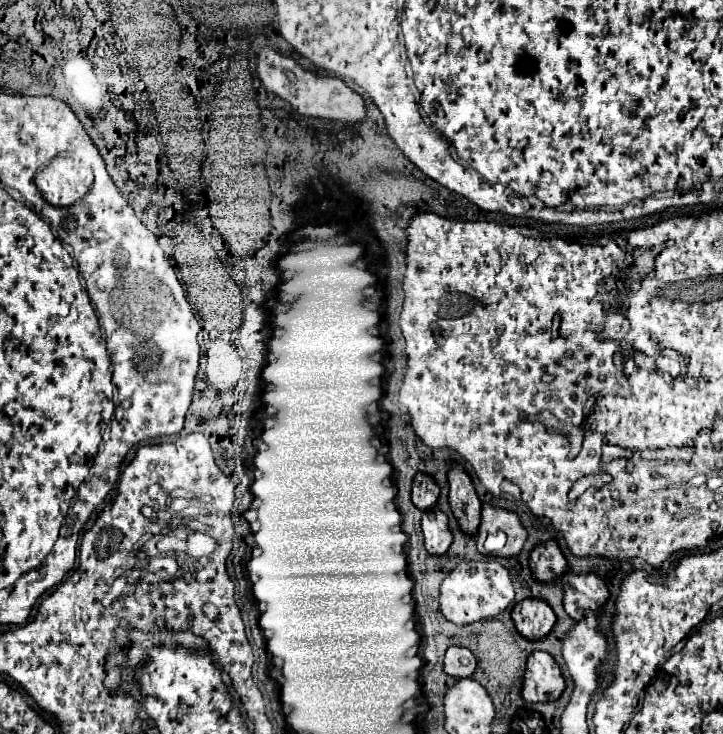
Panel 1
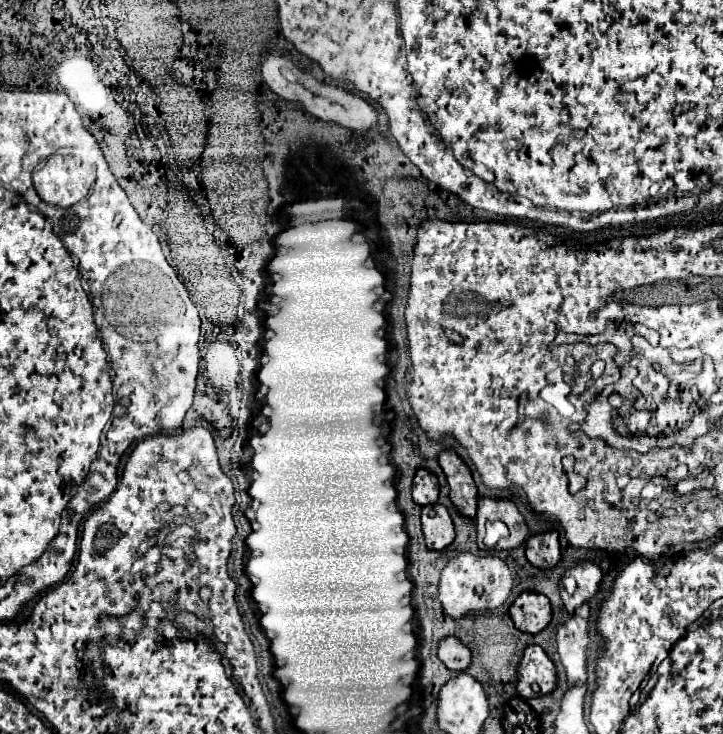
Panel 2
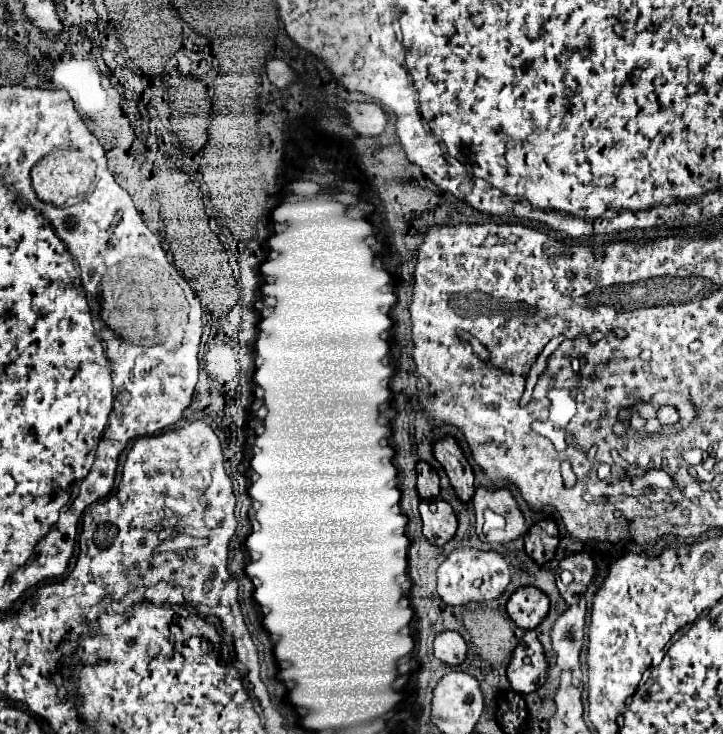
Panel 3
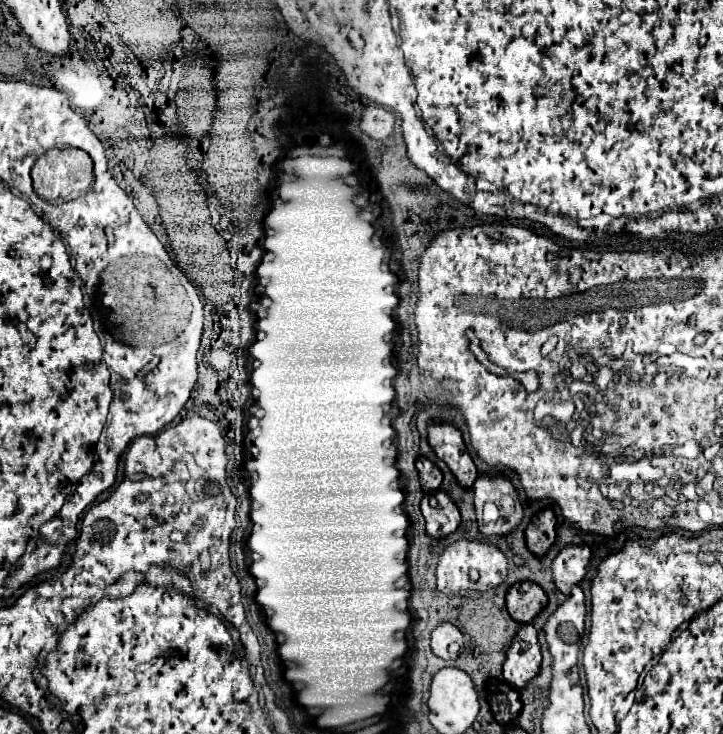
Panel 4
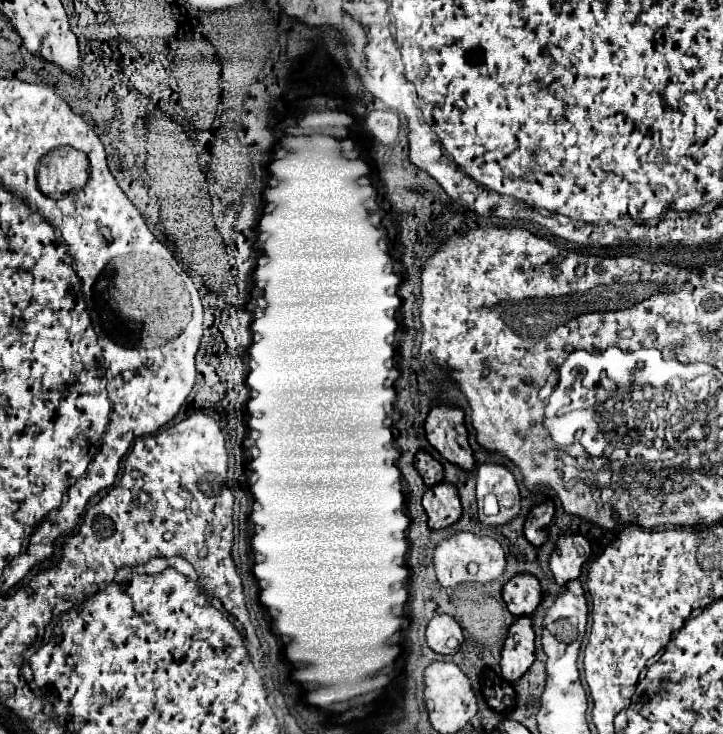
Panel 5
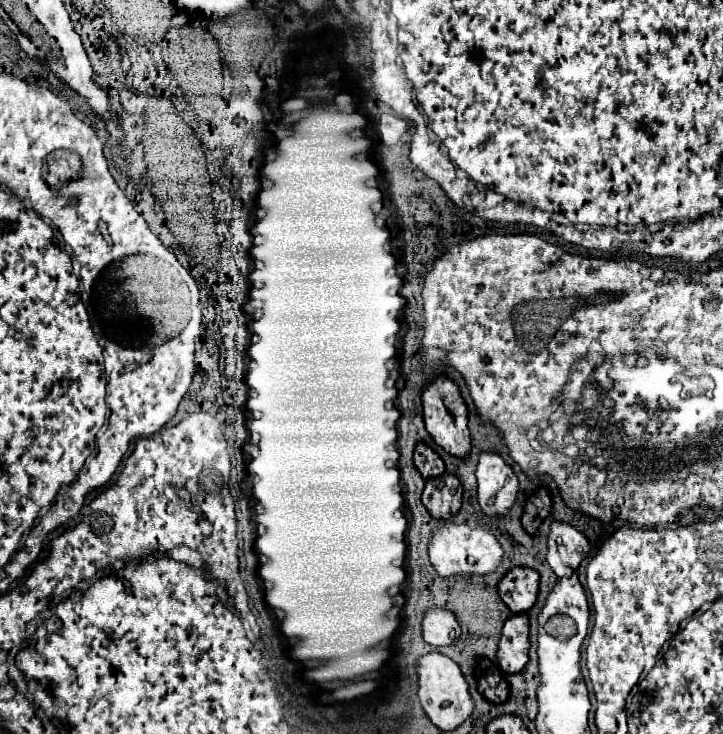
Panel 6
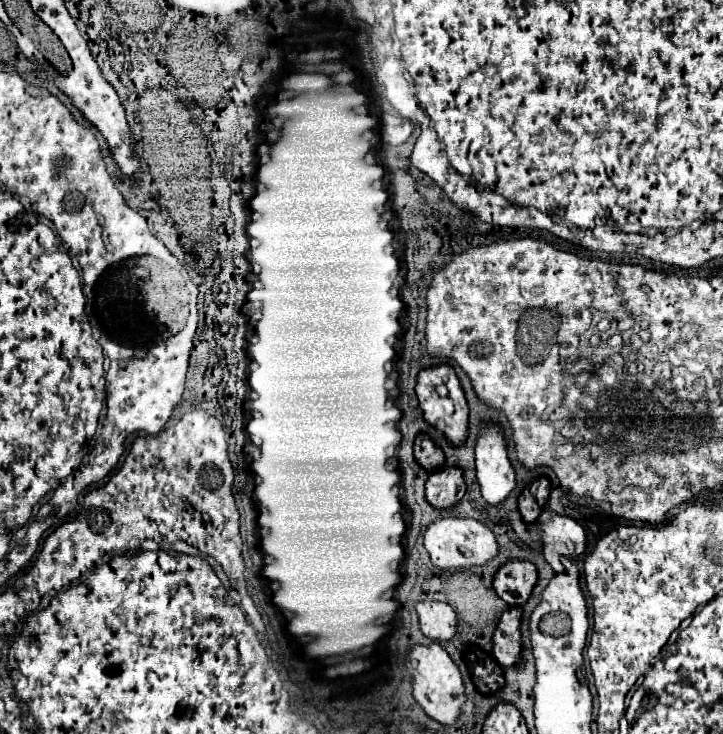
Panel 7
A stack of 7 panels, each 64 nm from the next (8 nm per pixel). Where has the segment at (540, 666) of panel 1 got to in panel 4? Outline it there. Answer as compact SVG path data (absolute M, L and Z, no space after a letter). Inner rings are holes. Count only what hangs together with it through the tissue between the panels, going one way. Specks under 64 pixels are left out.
M520 624L504 660L504 680L516 688L524 688L532 676L536 676L542 662L540 644L532 624Z

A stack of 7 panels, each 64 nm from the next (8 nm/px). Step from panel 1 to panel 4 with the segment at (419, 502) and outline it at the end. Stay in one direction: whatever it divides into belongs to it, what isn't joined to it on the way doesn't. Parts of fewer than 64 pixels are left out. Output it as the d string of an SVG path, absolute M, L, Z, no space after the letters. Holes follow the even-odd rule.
M420 456L416 460L416 468L420 472L420 482L422 482L424 492L434 492L434 490L440 488L442 472L440 472L440 468L434 462L430 462L426 456Z

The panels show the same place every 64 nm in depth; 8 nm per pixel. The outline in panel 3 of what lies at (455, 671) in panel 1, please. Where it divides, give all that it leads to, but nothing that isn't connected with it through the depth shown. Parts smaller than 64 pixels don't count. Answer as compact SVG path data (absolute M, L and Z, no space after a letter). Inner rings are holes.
M446 630L446 632L440 632L436 638L434 638L434 656L450 666L458 666L464 662L464 656L466 656L466 642L464 638L454 632L454 630Z

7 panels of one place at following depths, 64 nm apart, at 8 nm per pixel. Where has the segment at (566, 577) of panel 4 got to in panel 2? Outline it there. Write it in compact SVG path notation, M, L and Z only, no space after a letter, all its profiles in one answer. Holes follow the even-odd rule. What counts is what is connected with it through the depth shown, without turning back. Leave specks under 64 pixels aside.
M580 560L576 562L572 568L566 570L570 576L576 578L576 592L574 594L568 594L564 588L560 588L560 596L564 600L564 606L566 610L572 614L576 606L588 602L596 590L598 590L598 584L600 584L600 578L602 578L602 572L596 564L588 562L588 560Z

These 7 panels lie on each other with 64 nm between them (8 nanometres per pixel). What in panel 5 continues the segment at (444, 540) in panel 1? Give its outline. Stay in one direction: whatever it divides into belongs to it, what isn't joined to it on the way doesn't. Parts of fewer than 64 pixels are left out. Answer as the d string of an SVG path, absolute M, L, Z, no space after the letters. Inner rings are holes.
M448 482L430 486L422 496L422 506L428 514L428 526L432 530L450 526L462 514L458 490L454 484L448 484Z

